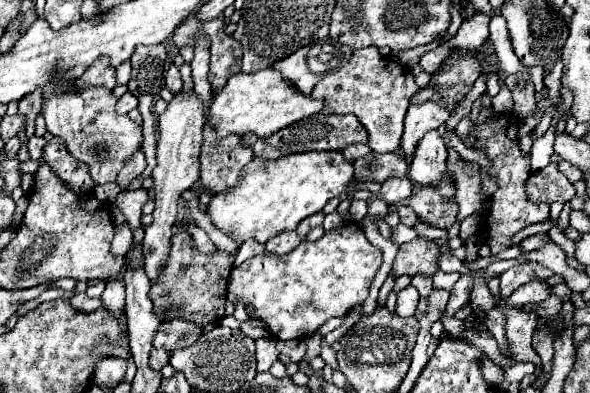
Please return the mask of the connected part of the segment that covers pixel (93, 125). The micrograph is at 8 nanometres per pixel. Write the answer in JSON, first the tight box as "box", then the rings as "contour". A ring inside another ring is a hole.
{"box":[43,79,143,185],"contour":[[[57,79],[43,89],[43,117],[47,131],[59,137],[67,151],[89,167],[89,175],[95,185],[113,183],[125,161],[141,147],[143,129],[127,115],[117,115],[117,97],[105,87],[87,87],[83,91],[63,91],[69,81]]]}

